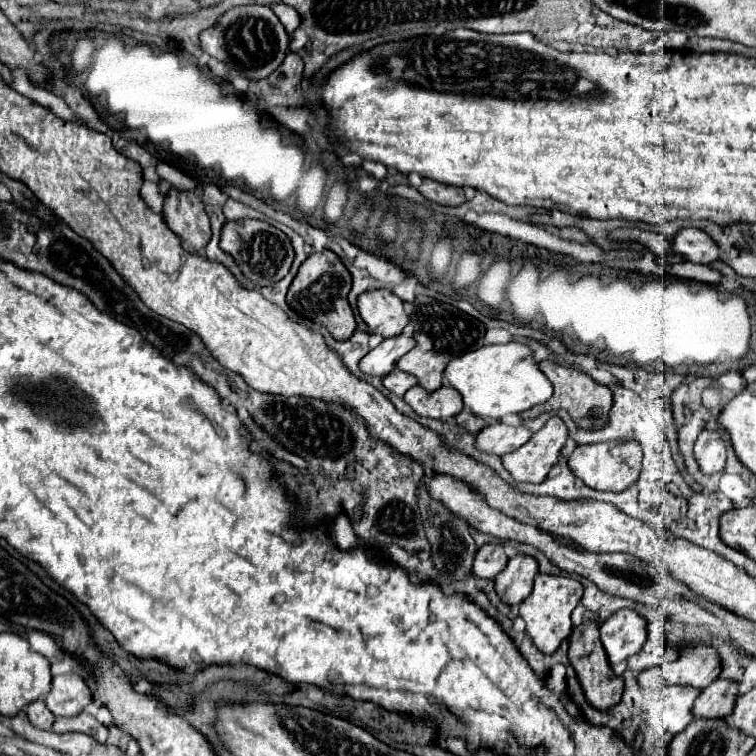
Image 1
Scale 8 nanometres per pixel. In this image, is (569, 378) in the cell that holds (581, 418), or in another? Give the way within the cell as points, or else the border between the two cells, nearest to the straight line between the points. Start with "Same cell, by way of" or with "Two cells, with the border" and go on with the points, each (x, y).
Same cell, by way of (578, 392)

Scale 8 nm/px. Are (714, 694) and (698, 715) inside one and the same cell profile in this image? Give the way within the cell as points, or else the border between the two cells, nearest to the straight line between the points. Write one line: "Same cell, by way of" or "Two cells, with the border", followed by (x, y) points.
Same cell, by way of (709, 703)

